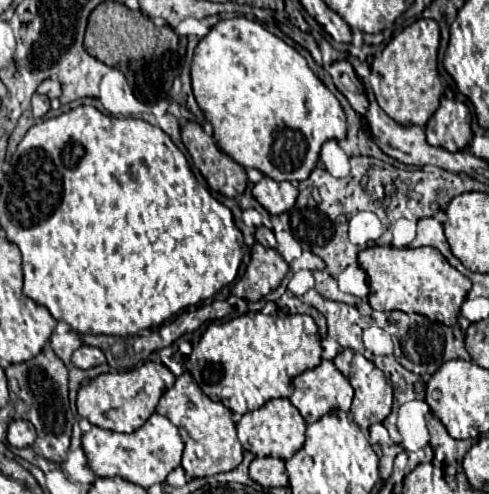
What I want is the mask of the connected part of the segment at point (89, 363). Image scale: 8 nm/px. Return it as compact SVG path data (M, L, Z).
M80 346L74 354L72 354L72 364L76 368L92 368L92 366L98 366L98 364L104 364L106 362L106 356L100 348L94 348L94 346Z

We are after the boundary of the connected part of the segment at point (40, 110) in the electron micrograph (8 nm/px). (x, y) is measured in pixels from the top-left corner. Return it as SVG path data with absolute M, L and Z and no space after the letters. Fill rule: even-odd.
M34 94L32 96L32 114L36 118L42 118L48 110L50 110L50 100L46 96L42 96L42 94Z

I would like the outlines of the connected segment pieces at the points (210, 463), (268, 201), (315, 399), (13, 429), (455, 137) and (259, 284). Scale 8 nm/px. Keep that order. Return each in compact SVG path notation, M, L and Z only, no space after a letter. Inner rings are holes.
M190 372L178 376L174 386L164 392L156 412L166 416L180 430L180 436L186 444L182 456L182 468L186 470L186 476L200 478L200 476L230 472L242 462L242 444L238 442L236 436L236 424L232 422L232 412L222 402L210 400L198 388Z
M264 176L252 188L252 194L270 214L282 214L294 206L298 190L292 182L276 182Z
M322 360L320 366L302 372L294 378L294 394L290 402L300 410L302 418L312 424L332 410L350 410L354 388L336 370L330 360Z
M14 420L8 426L8 444L14 448L32 446L36 440L34 426L28 420Z
M442 97L440 108L426 124L428 144L446 148L448 152L468 148L468 142L472 138L470 120L469 109L463 102Z
M254 244L252 262L248 264L246 274L234 284L232 294L248 302L258 302L268 292L276 290L286 274L288 274L288 264L274 248Z

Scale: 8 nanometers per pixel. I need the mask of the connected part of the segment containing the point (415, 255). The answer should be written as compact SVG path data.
M372 246L358 254L360 266L368 274L370 282L370 306L372 310L392 312L402 310L406 314L422 314L430 320L454 326L460 306L472 288L472 282L462 276L454 266L446 264L446 258L431 246L419 248L394 248Z

